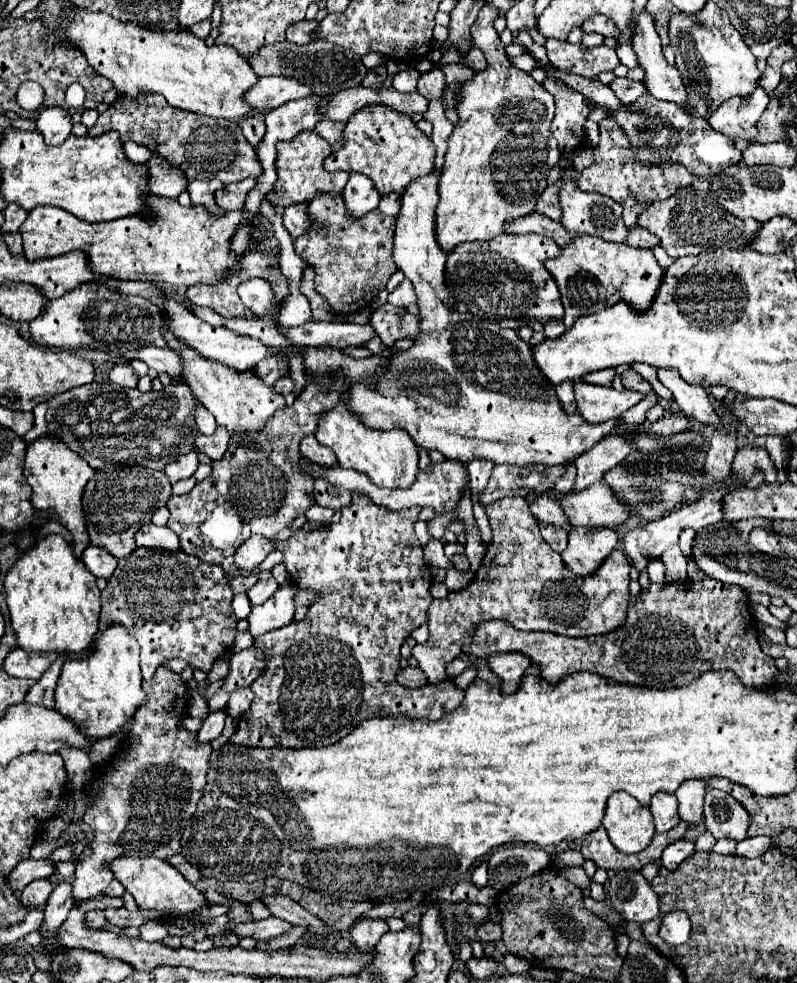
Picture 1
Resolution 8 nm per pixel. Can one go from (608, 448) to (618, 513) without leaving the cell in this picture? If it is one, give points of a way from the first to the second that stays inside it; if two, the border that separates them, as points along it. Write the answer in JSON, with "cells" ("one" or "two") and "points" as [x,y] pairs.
{"cells":"two","points":[[570,492],[576,493],[579,491],[587,490],[587,487],[590,487],[597,481],[603,480]]}

